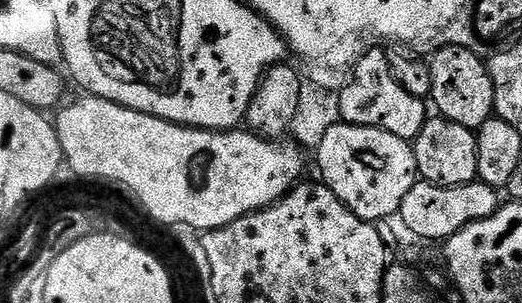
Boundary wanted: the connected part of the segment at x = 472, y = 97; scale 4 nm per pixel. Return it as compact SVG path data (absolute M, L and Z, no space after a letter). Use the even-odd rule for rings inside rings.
M447 46L431 55L432 97L431 105L437 106L439 117L449 118L454 124L462 124L473 132L480 129L486 120L493 117L494 84L490 80L490 72L485 59L474 50L461 46Z

